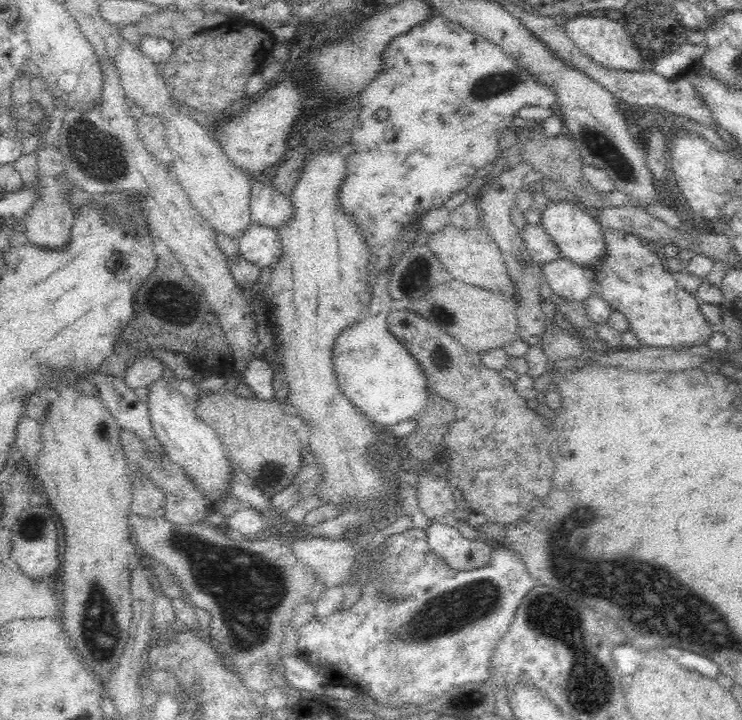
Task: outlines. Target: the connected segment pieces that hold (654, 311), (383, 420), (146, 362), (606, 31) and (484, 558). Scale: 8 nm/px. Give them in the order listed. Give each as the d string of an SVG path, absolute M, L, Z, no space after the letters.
M613 229L603 230L604 238L604 255L601 260L588 269L591 292L600 293L600 296L610 305L612 311L621 312L627 319L629 324L629 330L638 338L641 346L644 347L674 347L677 349L687 349L694 345L704 344L710 339L710 336L715 332L715 328L711 327L711 324L704 319L704 315L700 313L698 309L699 300L696 296L690 295L690 293L684 291L682 287L676 282L674 277L672 277L672 272L670 272L668 266L665 263L665 258L661 253L660 249L647 240L643 240L641 237L634 236L633 233L624 233L623 231L616 231Z
M389 267L378 274L366 313L356 326L346 328L336 337L333 348L334 370L344 396L383 429L403 420L415 419L425 409L430 394L427 378L418 361L388 331L391 269Z
M140 356L133 362L128 362L121 378L133 391L138 388L146 389L150 382L154 382L158 376L162 375L162 370L164 370L164 364L156 357Z
M571 16L562 24L568 38L580 49L582 54L602 66L623 71L642 71L642 58L632 41L630 35L624 31L619 21L600 16Z
M436 519L422 531L429 547L454 570L476 570L490 562L494 542L483 537L470 541L462 536L460 527L449 527Z

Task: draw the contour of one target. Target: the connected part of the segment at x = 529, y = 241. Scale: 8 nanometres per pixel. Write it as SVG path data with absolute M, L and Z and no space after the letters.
M527 224L520 231L520 236L525 242L528 253L532 256L532 261L536 264L548 263L561 257L556 243L540 225Z

